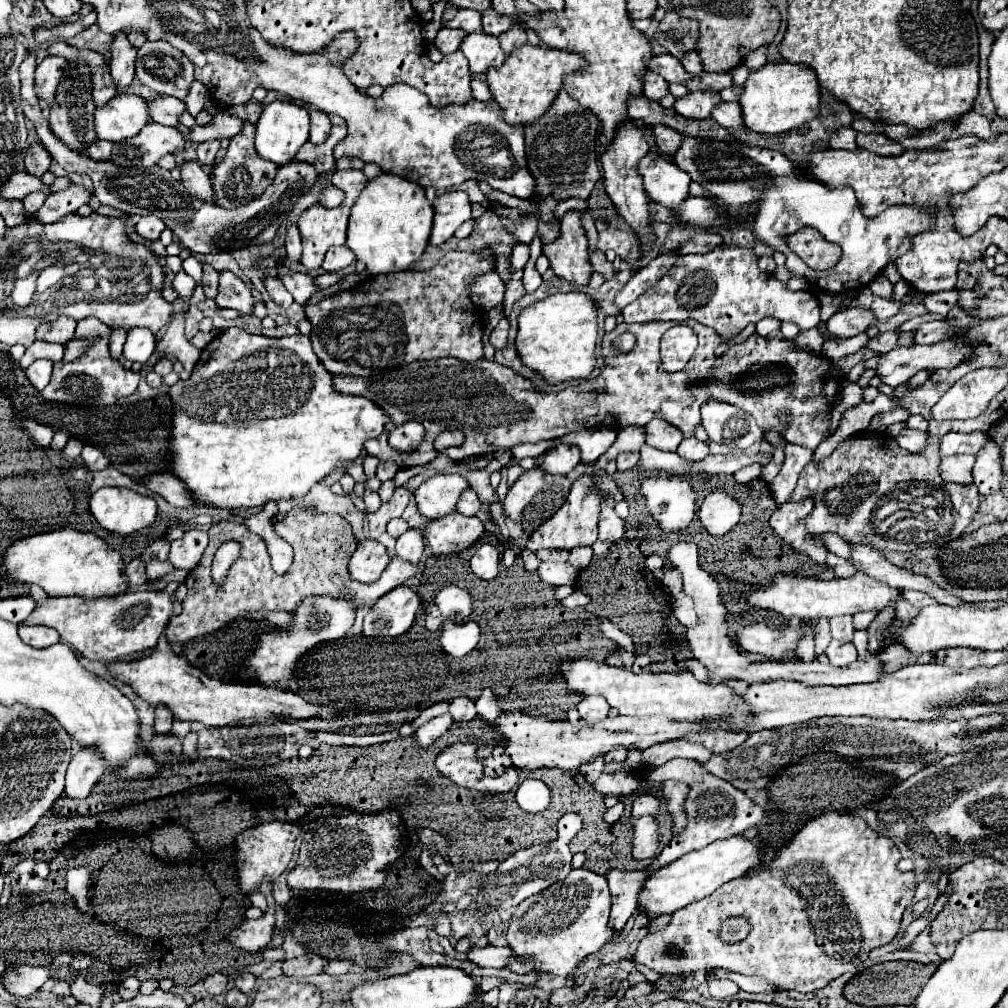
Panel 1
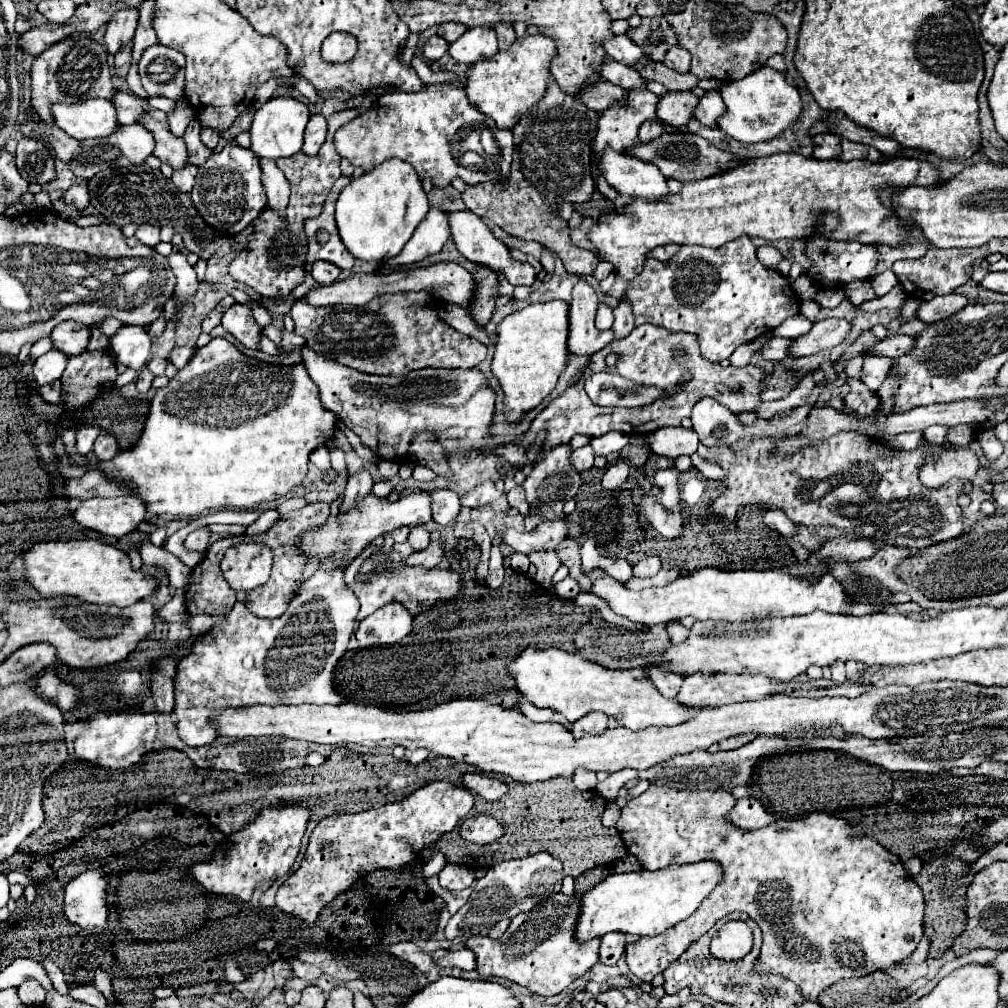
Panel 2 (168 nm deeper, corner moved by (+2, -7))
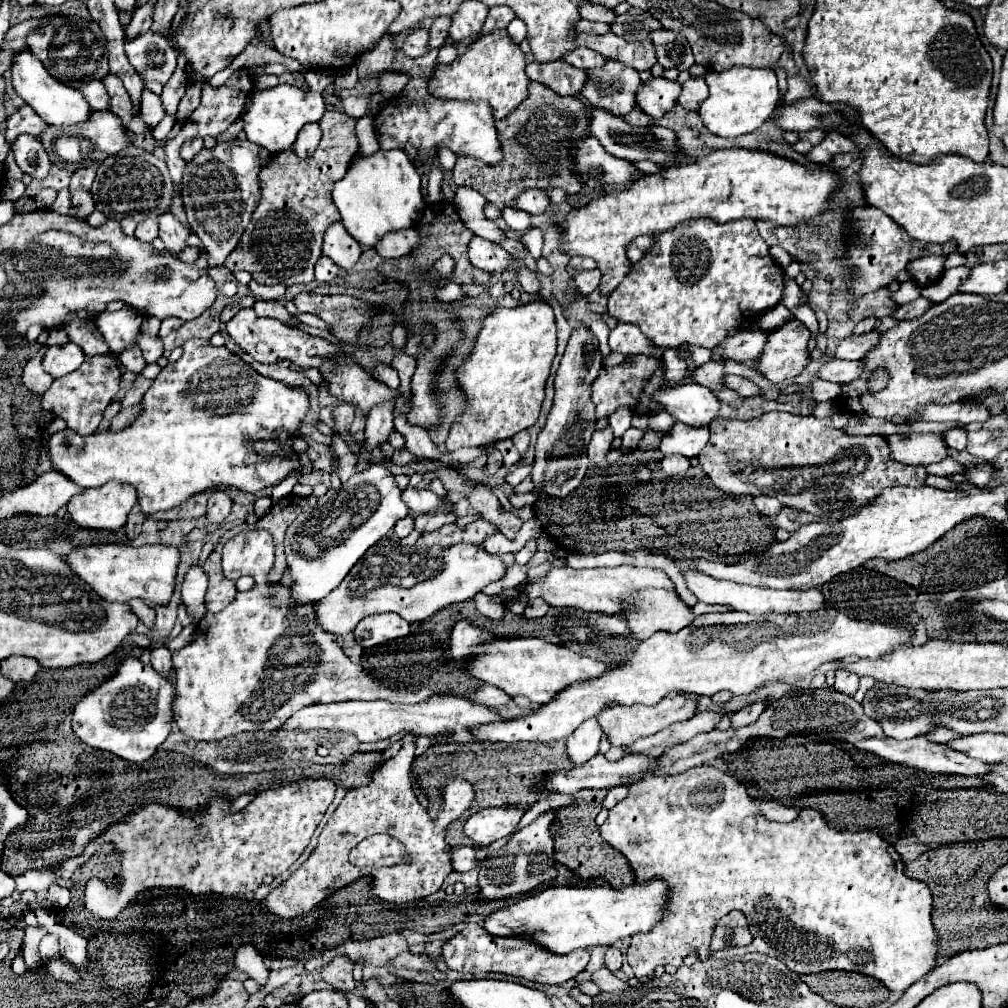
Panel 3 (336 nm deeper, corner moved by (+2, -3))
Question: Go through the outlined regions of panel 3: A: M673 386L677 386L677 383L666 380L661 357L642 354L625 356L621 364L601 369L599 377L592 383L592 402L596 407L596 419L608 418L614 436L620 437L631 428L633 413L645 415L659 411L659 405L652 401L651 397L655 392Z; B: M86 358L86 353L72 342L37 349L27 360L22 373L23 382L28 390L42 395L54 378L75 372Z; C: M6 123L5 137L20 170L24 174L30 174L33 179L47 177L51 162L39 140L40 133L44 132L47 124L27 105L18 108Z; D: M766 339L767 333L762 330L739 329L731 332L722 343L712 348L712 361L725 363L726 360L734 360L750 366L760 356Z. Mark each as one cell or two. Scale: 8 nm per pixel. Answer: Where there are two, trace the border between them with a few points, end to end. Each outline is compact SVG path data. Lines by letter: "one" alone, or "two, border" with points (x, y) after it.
A: two, border (633, 412), (626, 406), (618, 406), (607, 417)
B: two, border (46, 348), (41, 364), (54, 377)
C: two, border (38, 137), (21, 133), (12, 144)
D: one

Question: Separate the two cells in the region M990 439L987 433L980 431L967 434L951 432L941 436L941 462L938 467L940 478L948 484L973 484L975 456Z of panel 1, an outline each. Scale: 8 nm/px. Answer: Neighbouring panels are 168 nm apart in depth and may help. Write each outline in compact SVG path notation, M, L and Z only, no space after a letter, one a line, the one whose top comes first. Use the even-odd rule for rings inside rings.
M975 431L975 433L951 432L941 436L939 442L939 454L941 458L953 455L970 454L976 456L982 446L991 439L987 433Z
M970 454L953 455L941 458L938 467L940 478L945 483L960 485L973 484L973 467L975 456Z

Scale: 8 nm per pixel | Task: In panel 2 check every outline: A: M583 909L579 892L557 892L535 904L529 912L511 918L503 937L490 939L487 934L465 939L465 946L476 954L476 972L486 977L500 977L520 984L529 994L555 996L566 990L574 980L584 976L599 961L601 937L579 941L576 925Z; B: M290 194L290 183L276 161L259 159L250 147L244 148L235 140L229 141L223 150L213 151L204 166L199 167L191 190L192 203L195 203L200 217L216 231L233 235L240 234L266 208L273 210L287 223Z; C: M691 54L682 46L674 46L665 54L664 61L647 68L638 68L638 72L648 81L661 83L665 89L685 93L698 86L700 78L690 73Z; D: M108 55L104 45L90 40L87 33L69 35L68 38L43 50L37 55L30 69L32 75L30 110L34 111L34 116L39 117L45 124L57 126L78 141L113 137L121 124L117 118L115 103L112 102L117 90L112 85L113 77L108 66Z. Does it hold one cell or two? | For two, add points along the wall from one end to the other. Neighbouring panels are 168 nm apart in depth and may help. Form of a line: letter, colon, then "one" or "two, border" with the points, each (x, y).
A: one
B: two, border (260, 159), (259, 167), (264, 192), (267, 197), (267, 207)
C: two, border (662, 62), (680, 73), (689, 72)
D: two, border (111, 99), (88, 97), (74, 103), (57, 103), (51, 109), (55, 124)

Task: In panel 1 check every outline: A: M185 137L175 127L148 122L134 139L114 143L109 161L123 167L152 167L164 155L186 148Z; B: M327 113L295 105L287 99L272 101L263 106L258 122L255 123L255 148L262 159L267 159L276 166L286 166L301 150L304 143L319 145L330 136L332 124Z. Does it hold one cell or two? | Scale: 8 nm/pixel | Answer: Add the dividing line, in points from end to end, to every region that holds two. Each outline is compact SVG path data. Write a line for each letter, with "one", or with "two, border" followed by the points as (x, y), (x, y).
A: one
B: two, border (309, 109), (309, 125), (309, 141)

